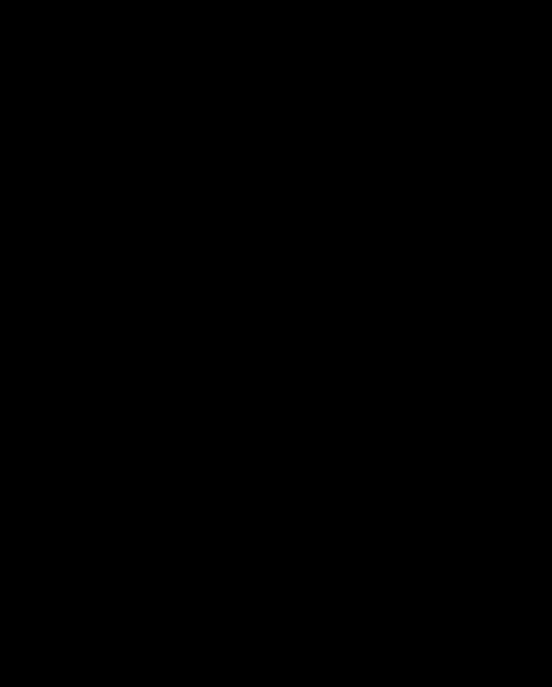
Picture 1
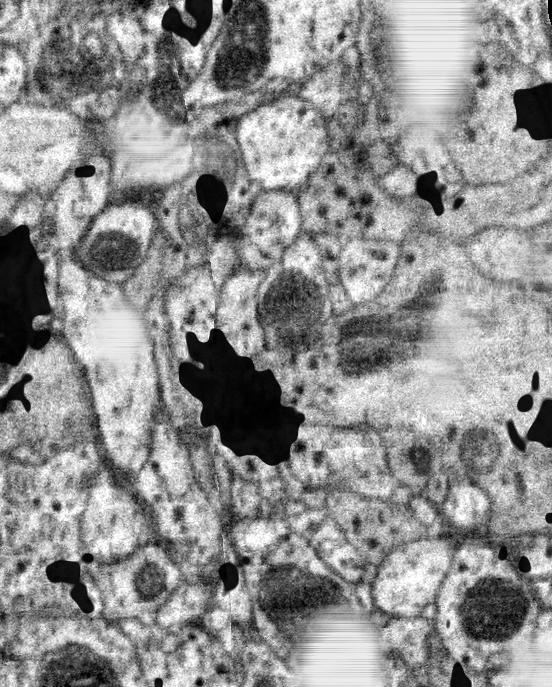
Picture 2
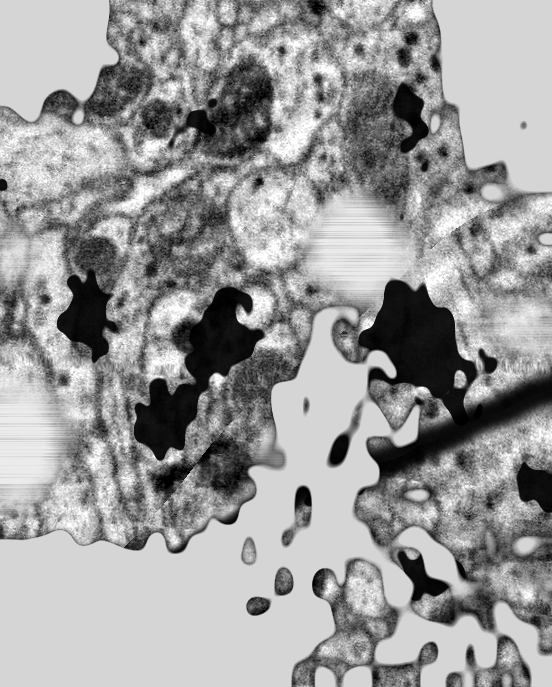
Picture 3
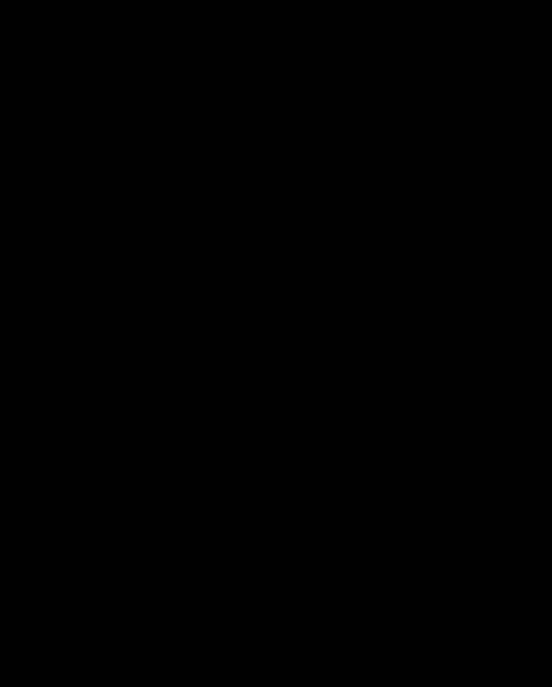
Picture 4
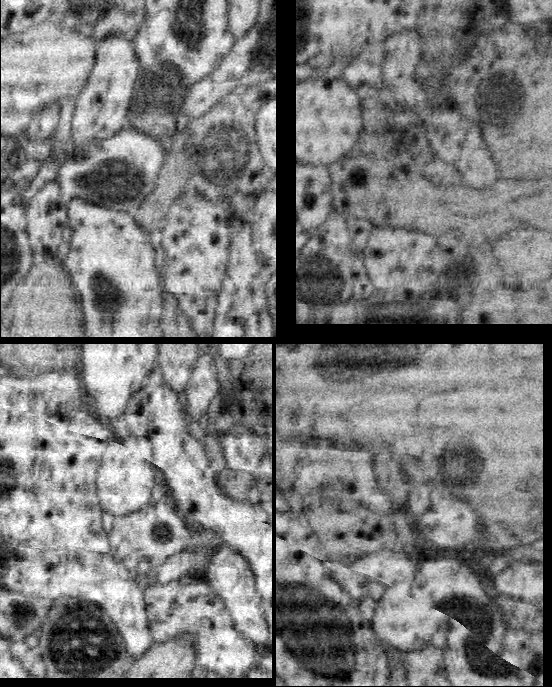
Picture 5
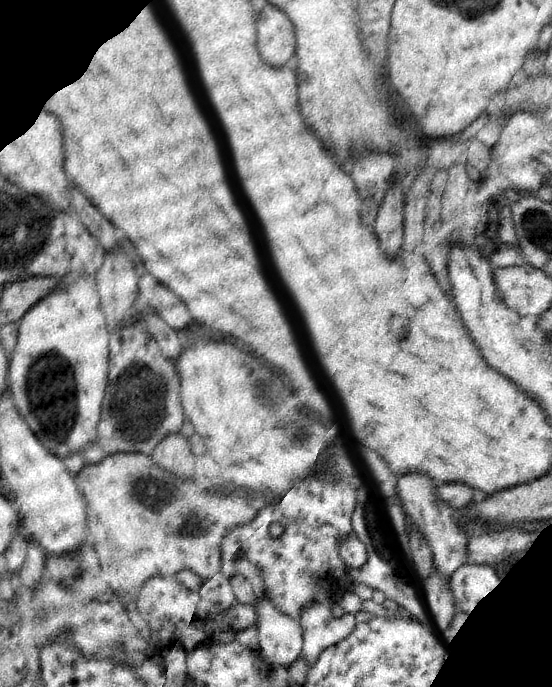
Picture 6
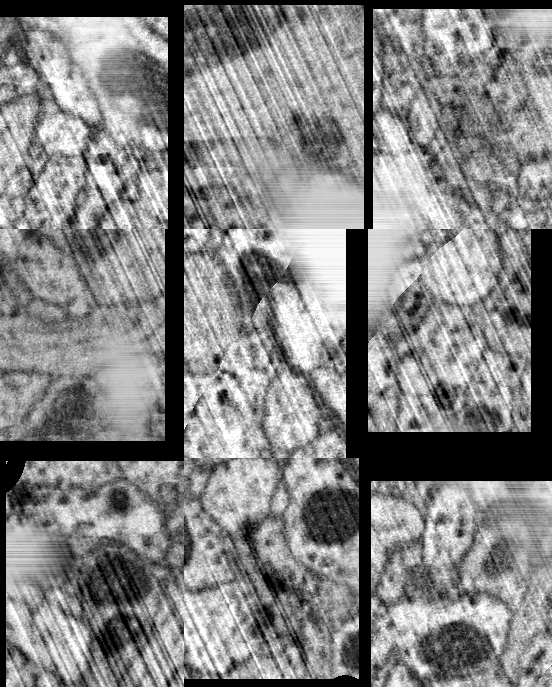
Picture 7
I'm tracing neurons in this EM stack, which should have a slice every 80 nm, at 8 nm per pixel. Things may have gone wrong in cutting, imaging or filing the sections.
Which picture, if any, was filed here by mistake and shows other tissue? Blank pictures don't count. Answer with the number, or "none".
6

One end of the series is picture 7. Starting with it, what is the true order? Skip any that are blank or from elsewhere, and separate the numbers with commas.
7, 5, 2, 3

